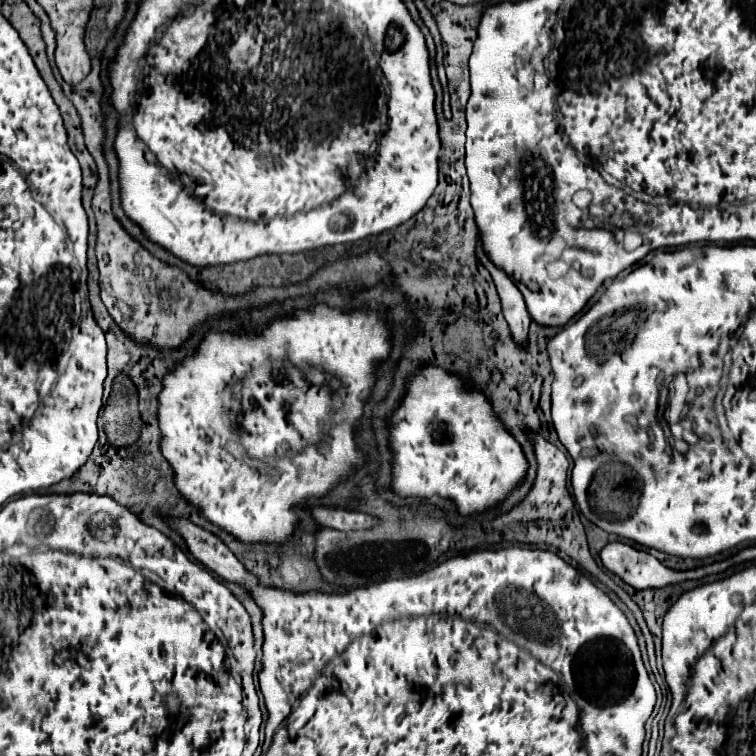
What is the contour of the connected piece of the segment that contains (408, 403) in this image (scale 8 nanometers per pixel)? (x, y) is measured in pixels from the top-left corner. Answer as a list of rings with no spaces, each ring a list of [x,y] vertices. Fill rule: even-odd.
[[[436,366],[422,368],[410,380],[408,394],[392,416],[390,446],[396,460],[400,460],[400,496],[430,498],[438,494],[442,498],[452,498],[460,514],[492,508],[496,502],[504,500],[516,484],[520,484],[528,470],[520,444],[508,436],[500,424],[496,424],[496,416],[488,412],[488,400],[476,396],[476,392],[464,390],[460,378],[450,376],[446,370]]]

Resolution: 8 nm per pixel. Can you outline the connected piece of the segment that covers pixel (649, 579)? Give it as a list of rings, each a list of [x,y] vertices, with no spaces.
[[[610,542],[602,548],[600,552],[600,558],[602,558],[602,564],[614,572],[616,576],[620,576],[626,584],[630,584],[632,588],[636,590],[644,590],[644,588],[662,588],[662,586],[668,586],[668,584],[676,584],[676,582],[684,582],[684,580],[696,580],[696,578],[704,578],[708,574],[718,574],[718,572],[724,572],[726,568],[730,568],[732,564],[738,564],[738,562],[744,562],[744,560],[754,560],[752,558],[752,546],[750,548],[744,548],[740,550],[738,554],[734,554],[732,558],[726,558],[726,560],[720,560],[720,562],[712,562],[712,564],[706,564],[706,566],[700,566],[700,568],[694,568],[694,570],[686,570],[686,572],[676,572],[676,570],[670,570],[666,566],[662,566],[652,554],[648,552],[642,552],[642,550],[636,550],[624,542]]]

